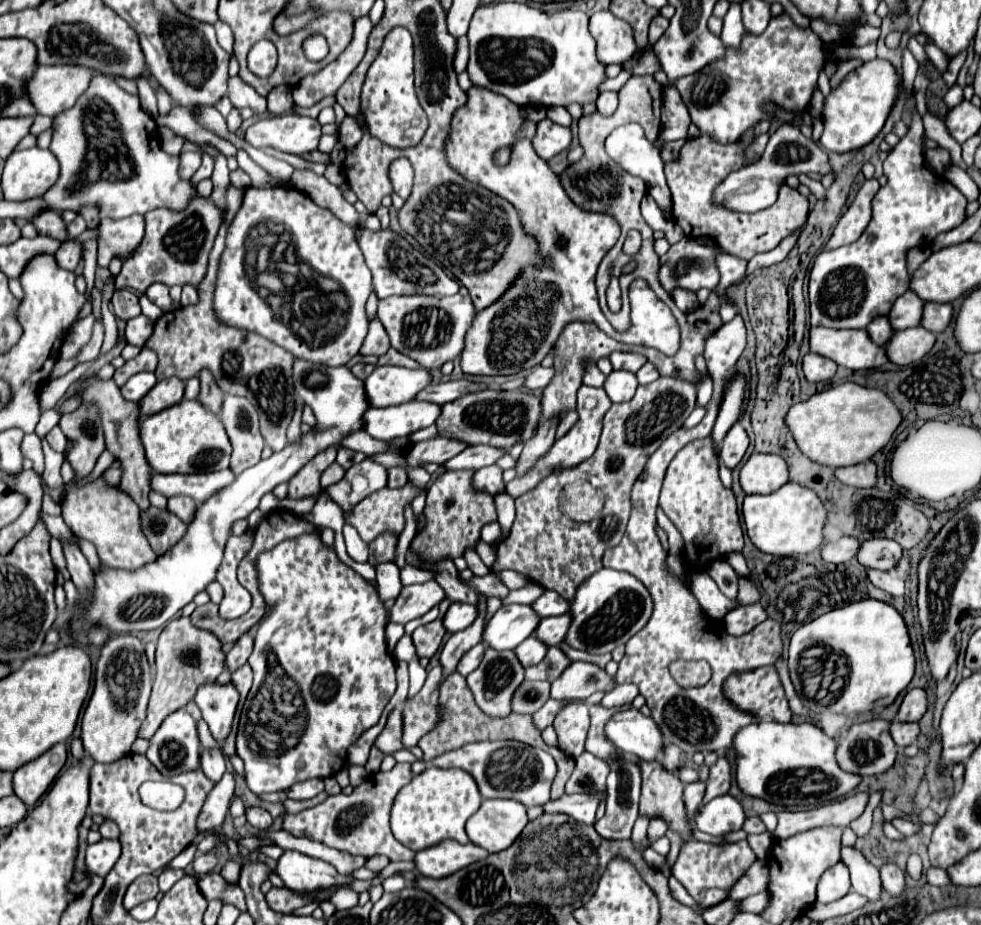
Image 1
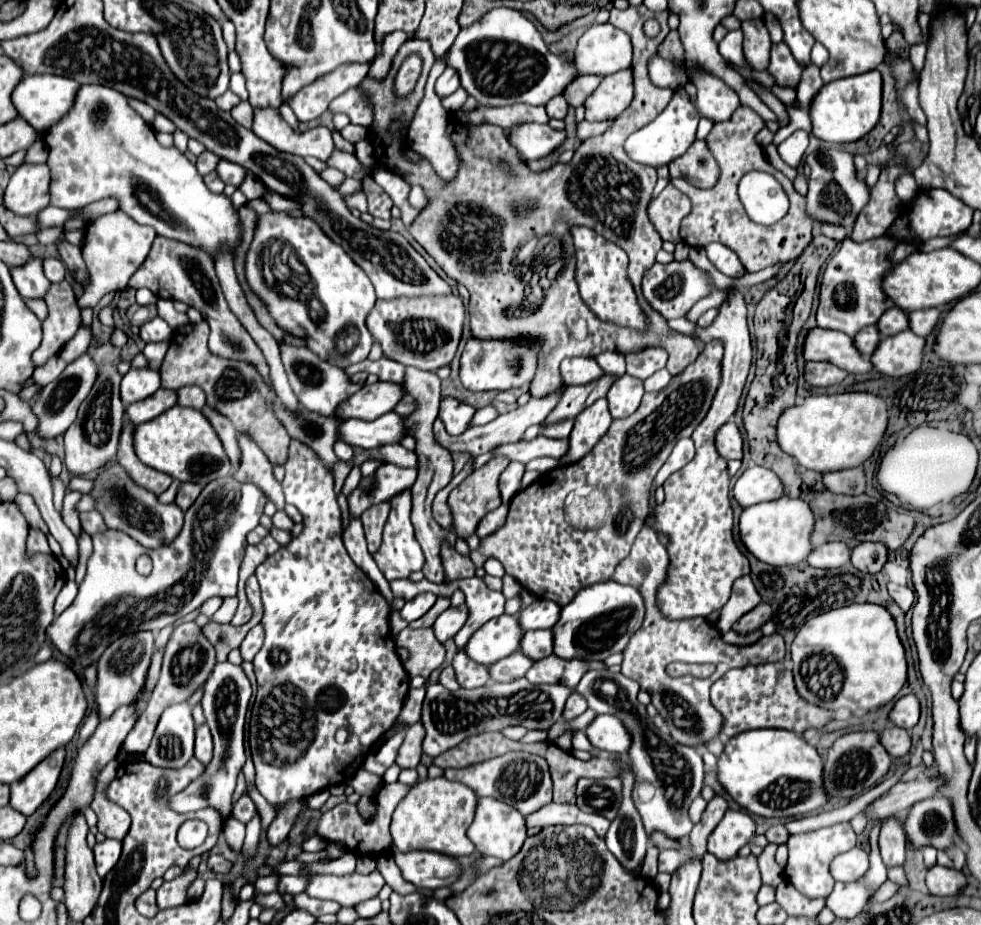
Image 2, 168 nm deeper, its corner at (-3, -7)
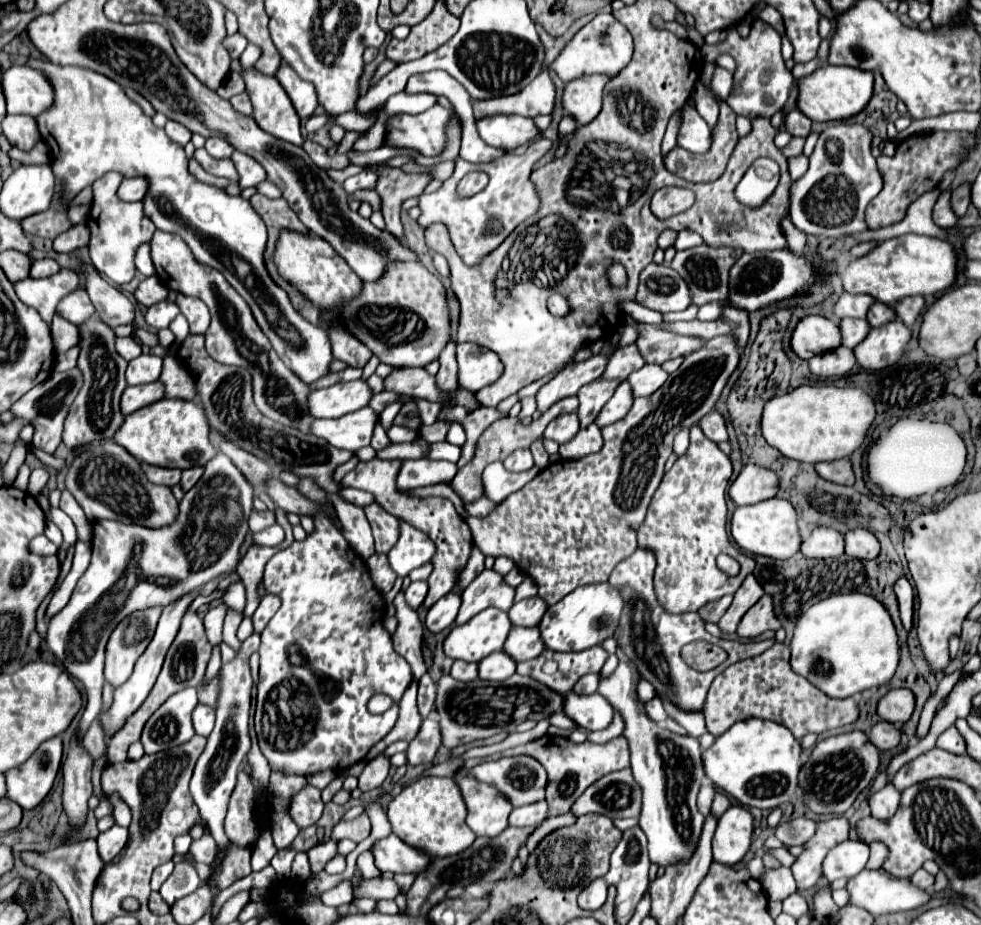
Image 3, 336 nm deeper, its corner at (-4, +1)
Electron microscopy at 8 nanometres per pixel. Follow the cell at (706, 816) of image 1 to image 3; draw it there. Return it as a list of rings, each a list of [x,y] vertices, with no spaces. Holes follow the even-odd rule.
[[[741,805],[727,809],[717,821],[713,837],[713,861],[721,865],[739,863],[751,847],[751,835],[753,835],[751,813]]]

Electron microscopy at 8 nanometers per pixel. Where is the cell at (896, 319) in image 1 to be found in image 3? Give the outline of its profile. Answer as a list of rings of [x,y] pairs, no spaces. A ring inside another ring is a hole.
[[[875,301],[875,303],[869,307],[869,311],[867,311],[867,321],[869,321],[871,327],[881,327],[881,325],[893,321],[893,319],[895,319],[893,309],[891,309],[889,305],[881,305],[879,301]]]

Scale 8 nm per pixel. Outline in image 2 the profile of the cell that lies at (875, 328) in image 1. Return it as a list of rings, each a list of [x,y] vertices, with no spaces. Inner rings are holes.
[[[870,325],[870,327],[864,327],[856,337],[856,347],[860,349],[860,353],[864,353],[864,357],[872,357],[872,353],[876,351],[878,343],[880,343],[880,331],[876,325]]]

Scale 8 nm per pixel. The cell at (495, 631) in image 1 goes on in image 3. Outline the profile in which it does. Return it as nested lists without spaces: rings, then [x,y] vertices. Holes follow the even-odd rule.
[[[489,607],[467,623],[455,625],[445,637],[443,651],[451,659],[479,663],[483,657],[503,649],[511,627],[513,625],[505,611]]]

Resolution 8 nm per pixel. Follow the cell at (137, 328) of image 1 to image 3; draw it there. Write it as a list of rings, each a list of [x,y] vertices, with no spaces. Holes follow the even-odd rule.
[[[159,301],[155,305],[151,305],[145,313],[145,319],[151,327],[155,329],[165,329],[169,327],[169,323],[179,315],[179,307],[173,301]]]

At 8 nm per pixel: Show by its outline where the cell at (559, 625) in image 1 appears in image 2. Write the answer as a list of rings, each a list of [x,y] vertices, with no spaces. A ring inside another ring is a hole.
[[[550,629],[526,631],[522,637],[522,643],[520,643],[520,651],[534,661],[552,655],[552,649],[554,649],[554,637],[552,637]]]

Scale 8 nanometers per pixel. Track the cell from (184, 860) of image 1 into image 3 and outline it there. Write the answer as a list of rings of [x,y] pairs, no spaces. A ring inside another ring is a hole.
[[[171,860],[163,865],[160,865],[153,871],[150,881],[152,891],[159,891],[161,885],[172,873],[174,866],[175,864]]]

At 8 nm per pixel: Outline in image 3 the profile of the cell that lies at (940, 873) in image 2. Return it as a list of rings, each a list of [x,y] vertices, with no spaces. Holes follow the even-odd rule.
[[[919,869],[919,871],[915,871],[913,875],[911,875],[911,879],[909,879],[915,887],[921,887],[921,889],[931,889],[933,887],[933,883],[935,883],[935,877],[933,875],[929,875],[925,869]]]

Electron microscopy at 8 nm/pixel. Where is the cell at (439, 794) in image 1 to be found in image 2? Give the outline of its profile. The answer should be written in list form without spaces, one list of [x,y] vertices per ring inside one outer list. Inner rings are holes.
[[[446,777],[424,779],[410,789],[404,801],[398,803],[392,815],[394,847],[402,853],[408,851],[438,851],[452,857],[466,857],[474,853],[474,845],[466,831],[476,813],[478,797],[464,783],[452,783]]]

